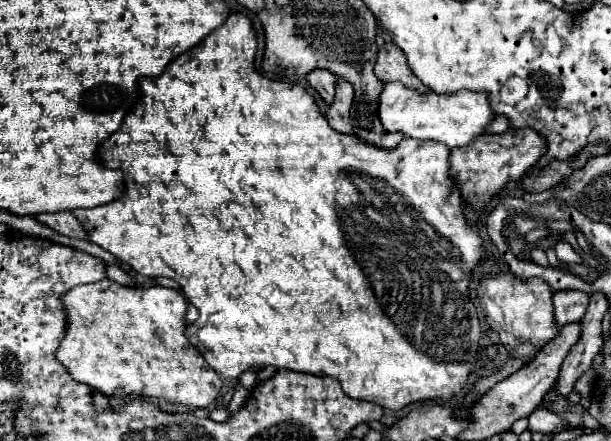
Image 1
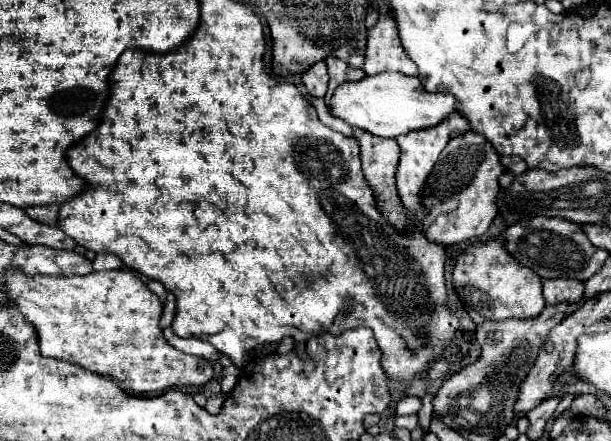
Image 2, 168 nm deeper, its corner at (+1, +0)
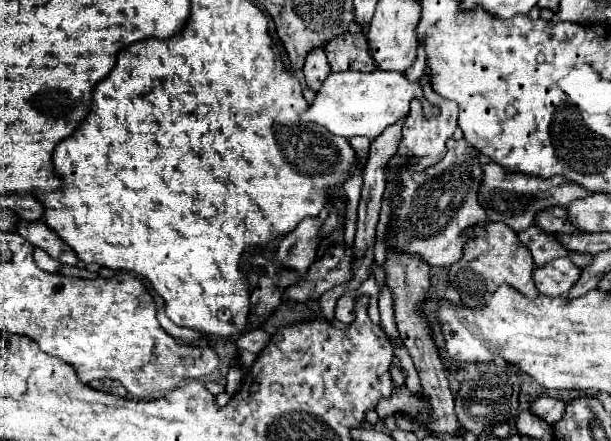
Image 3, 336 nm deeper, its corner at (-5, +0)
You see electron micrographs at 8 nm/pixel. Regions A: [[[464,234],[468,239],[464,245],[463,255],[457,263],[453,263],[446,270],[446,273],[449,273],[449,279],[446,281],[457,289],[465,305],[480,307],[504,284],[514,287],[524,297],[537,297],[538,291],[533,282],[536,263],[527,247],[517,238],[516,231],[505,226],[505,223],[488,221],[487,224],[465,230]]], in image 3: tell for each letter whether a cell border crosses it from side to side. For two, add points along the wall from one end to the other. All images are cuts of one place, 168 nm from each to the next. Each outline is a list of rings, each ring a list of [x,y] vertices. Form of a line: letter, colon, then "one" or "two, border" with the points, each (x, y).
A: one

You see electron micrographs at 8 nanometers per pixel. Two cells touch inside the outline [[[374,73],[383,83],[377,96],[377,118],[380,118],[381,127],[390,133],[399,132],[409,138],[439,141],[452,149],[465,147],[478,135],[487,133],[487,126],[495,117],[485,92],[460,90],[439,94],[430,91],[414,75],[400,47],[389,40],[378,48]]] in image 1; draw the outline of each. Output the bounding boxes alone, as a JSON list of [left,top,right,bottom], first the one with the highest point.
[[374,40,428,93],[377,81,495,147]]

